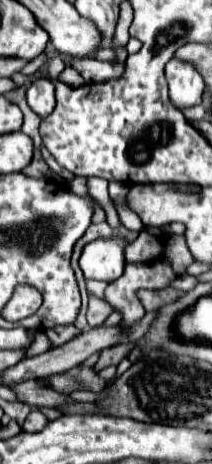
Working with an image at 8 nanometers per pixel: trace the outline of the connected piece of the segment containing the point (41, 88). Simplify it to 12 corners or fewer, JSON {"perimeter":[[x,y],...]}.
{"perimeter":[[38,78],[26,92],[30,108],[48,116],[54,106],[54,82]]}

